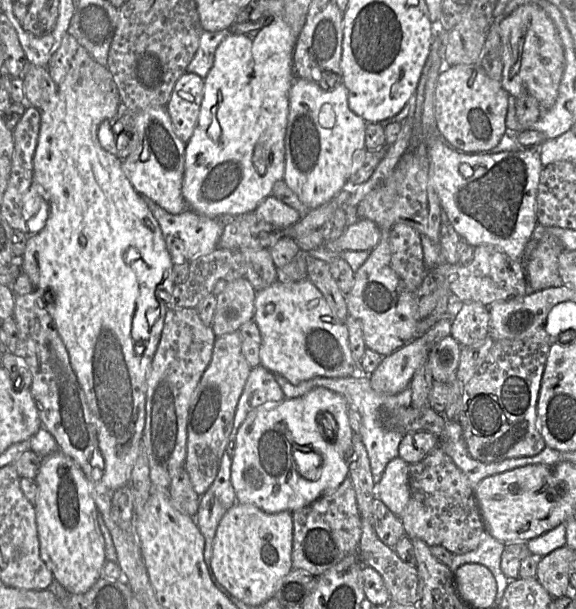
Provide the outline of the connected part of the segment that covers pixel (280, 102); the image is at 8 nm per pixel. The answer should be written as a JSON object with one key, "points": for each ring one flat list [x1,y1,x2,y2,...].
{"points":[[280,17,268,21,243,22,234,24,215,51,214,63,206,78,204,78,204,98,200,108,200,114,194,132,185,147,184,177,182,184,182,195,189,209,196,213,212,219,221,219,223,216,239,216,253,212,256,207,271,195,274,184,283,180,285,169,285,147,284,138,287,125,289,106,289,91,294,79,293,51,296,36,292,33,289,25]]}

